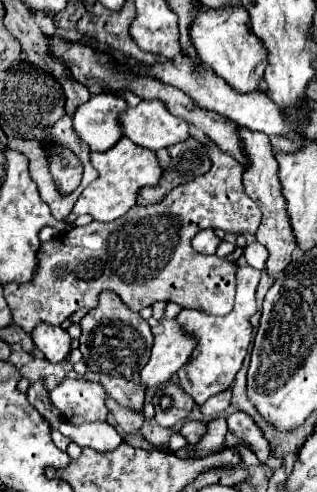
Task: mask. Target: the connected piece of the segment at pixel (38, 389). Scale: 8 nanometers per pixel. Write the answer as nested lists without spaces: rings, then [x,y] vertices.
[[[38,380],[34,382],[30,388],[28,388],[28,402],[38,408],[42,414],[50,408],[50,402],[48,402],[48,390],[44,388],[44,380]]]

